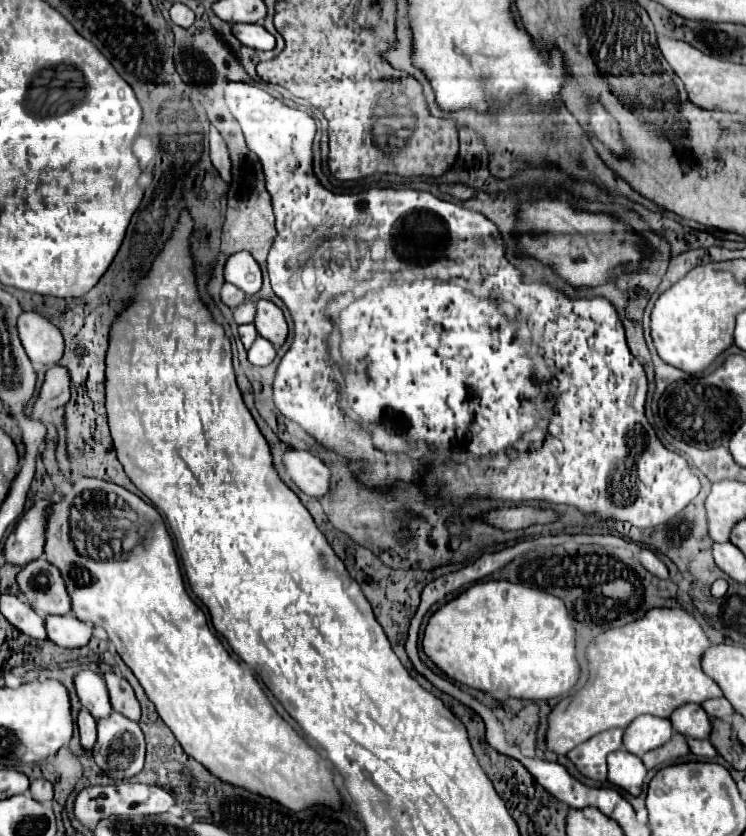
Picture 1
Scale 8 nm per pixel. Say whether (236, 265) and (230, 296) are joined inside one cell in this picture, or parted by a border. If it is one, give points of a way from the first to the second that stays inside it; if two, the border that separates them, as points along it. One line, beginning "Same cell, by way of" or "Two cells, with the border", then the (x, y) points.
Two cells, with the border (226, 281), (230, 282), (231, 284), (234, 284), (235, 286), (237, 286), (237, 288), (240, 288), (243, 292), (245, 292), (247, 298)

